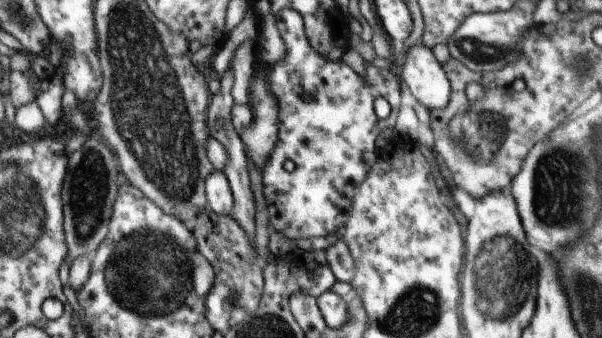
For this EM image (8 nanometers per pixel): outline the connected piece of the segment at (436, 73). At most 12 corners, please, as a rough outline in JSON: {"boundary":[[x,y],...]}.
{"boundary":[[421,42],[400,65],[408,98],[429,111],[443,108],[450,84],[442,65]]}

